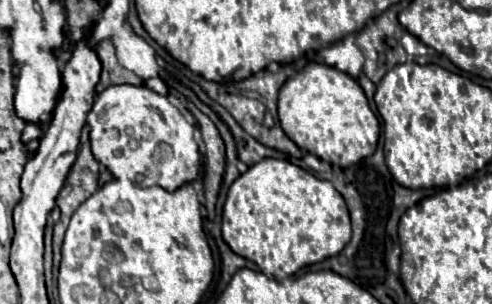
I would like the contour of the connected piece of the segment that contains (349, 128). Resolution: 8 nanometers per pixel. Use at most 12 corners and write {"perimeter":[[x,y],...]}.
{"perimeter":[[309,62],[281,86],[283,132],[343,168],[381,132],[357,80]]}

